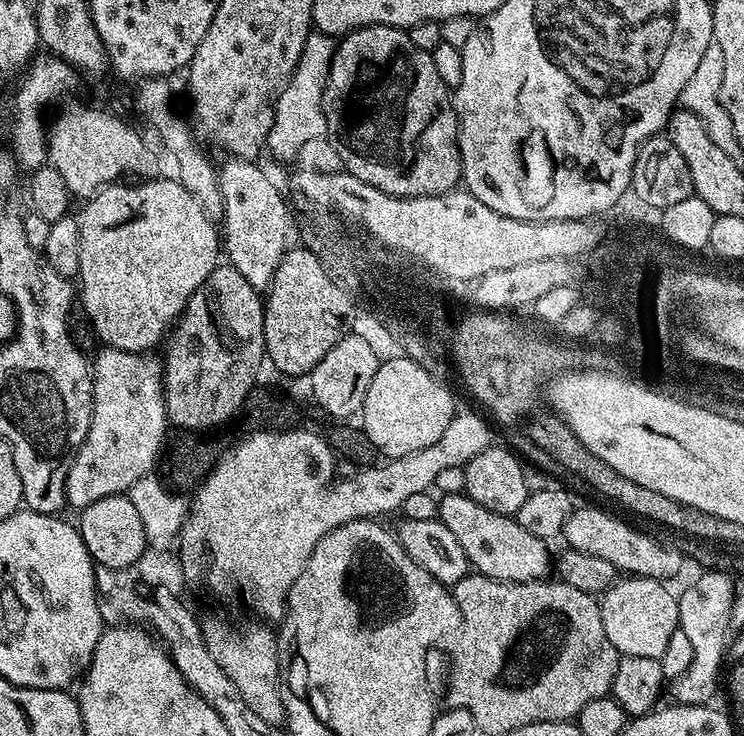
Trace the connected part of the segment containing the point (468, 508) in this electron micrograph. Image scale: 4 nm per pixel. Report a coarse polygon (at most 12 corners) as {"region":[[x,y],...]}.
{"region":[[467,494],[438,518],[479,575],[543,580],[549,545]]}

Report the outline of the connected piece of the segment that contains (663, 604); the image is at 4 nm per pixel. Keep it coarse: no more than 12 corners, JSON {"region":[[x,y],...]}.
{"region":[[617,579],[599,597],[606,638],[660,659],[680,626],[667,583]]}

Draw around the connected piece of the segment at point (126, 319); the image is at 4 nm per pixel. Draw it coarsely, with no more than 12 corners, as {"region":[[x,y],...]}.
{"region":[[179,179],[108,185],[80,222],[100,344],[148,352],[222,256]]}

